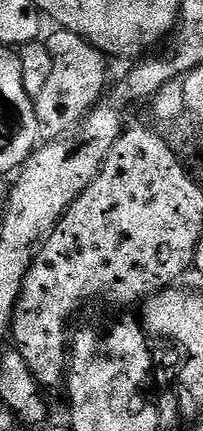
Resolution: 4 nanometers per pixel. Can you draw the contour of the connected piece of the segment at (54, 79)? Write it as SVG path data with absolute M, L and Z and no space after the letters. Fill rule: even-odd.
M58 28L56 32L47 37L53 70L43 87L43 95L35 98L37 122L42 134L49 139L61 139L72 134L84 121L85 116L97 106L107 89L106 54L100 53L94 45L87 43L79 35L67 32L66 29Z

